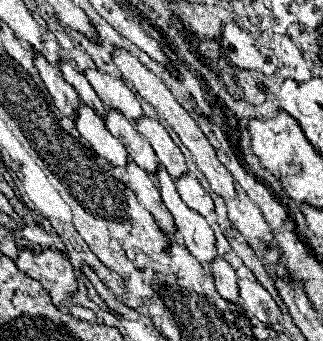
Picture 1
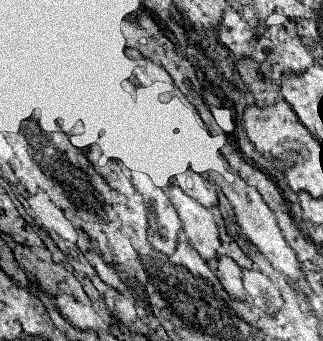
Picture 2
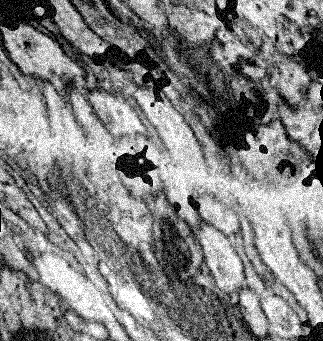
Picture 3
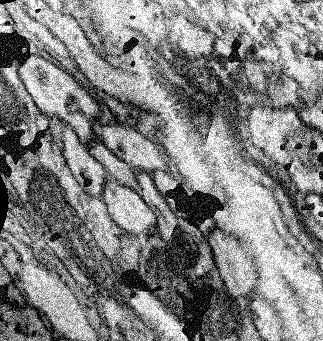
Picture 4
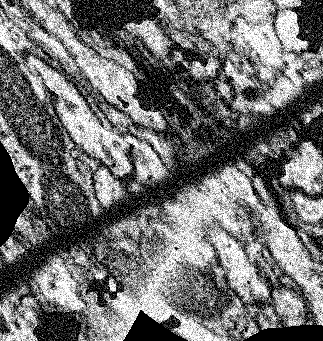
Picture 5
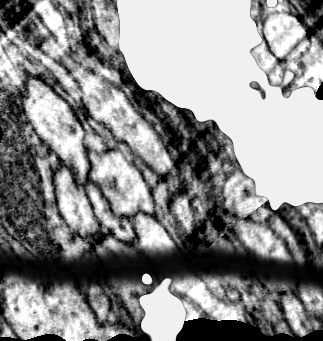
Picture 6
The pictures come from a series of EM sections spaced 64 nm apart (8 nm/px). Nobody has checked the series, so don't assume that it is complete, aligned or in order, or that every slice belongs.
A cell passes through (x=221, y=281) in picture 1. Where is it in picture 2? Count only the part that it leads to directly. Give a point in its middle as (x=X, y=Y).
(x=230, y=275)

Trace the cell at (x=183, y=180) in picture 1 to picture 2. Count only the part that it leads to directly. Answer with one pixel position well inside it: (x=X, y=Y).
(x=199, y=189)

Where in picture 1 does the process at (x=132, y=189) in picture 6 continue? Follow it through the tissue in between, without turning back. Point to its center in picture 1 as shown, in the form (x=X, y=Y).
(x=114, y=93)

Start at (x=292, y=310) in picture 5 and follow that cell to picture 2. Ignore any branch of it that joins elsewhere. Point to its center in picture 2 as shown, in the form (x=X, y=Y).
(x=266, y=297)

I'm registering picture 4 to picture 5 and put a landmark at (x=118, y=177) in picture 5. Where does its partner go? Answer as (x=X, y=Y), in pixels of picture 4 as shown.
(x=91, y=155)

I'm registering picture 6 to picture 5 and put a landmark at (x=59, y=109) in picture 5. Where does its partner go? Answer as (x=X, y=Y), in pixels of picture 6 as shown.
(x=14, y=89)

